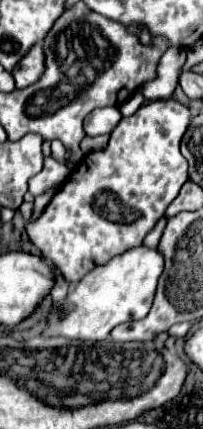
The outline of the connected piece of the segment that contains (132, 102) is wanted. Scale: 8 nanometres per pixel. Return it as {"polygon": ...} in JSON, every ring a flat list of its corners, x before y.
{"polygon":[[136,92,134,96,130,96,124,104,120,104,120,112,122,112,122,116,130,116,130,114,134,114,134,112,142,106,142,102,144,102,144,98,142,98,140,92]]}

